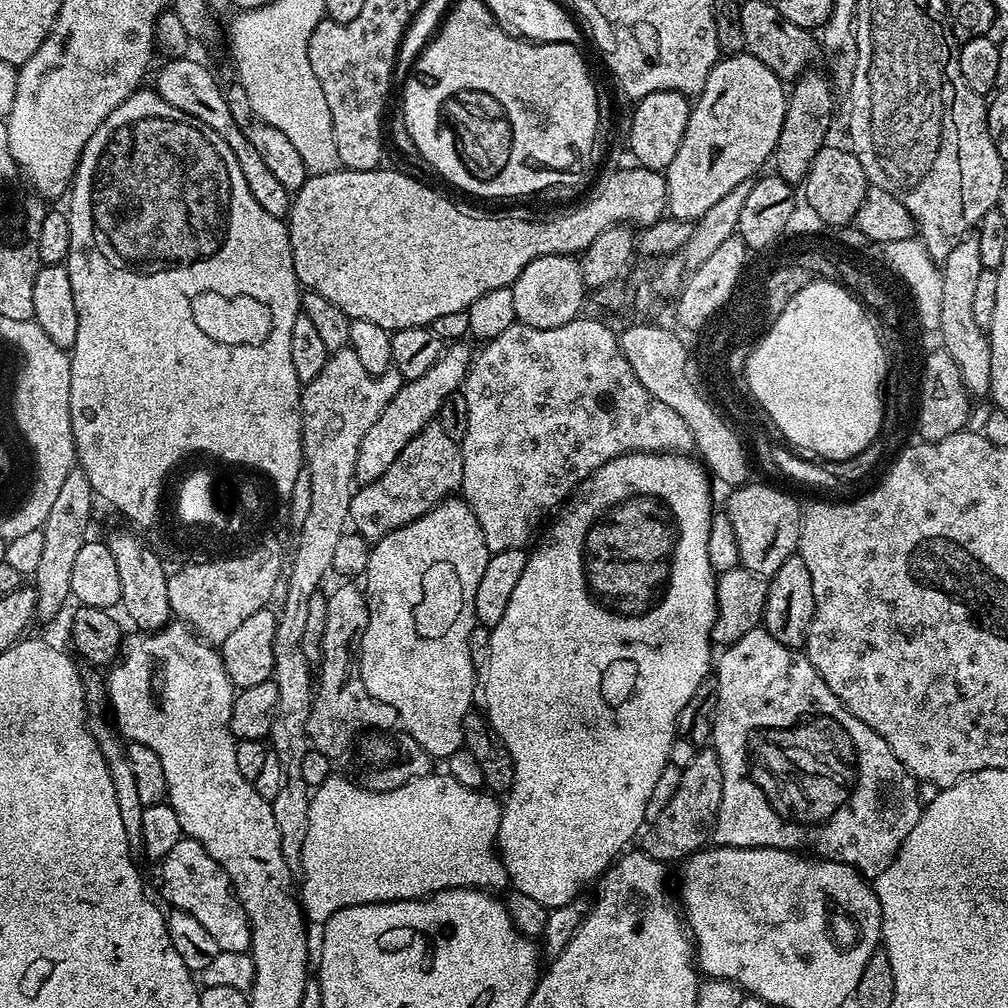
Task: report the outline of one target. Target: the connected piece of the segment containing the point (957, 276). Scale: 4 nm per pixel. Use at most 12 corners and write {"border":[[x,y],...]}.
{"border":[[976,236],[944,261],[943,351],[973,398],[990,386],[988,333],[974,322]]}

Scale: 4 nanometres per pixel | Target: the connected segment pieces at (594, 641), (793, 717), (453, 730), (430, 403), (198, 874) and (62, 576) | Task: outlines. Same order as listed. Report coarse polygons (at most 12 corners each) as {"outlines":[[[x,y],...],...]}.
{"outlines":[[[688,454],[576,489],[490,629],[498,855],[549,910],[645,827],[714,664]],[[763,626],[714,664],[714,829],[875,878],[916,777]],[[463,498],[371,545],[366,691],[464,743],[490,553]],[[449,343],[422,378],[401,383],[358,445],[358,465],[390,470],[439,417],[474,359]],[[197,840],[159,861],[164,896],[222,952],[252,933],[232,882]],[[72,469],[43,528],[32,575],[39,619],[71,599],[96,495]]]}

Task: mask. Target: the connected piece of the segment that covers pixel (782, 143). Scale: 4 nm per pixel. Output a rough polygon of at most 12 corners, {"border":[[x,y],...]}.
{"border":[[815,70],[792,87],[773,161],[798,186],[827,143],[834,96]]}

